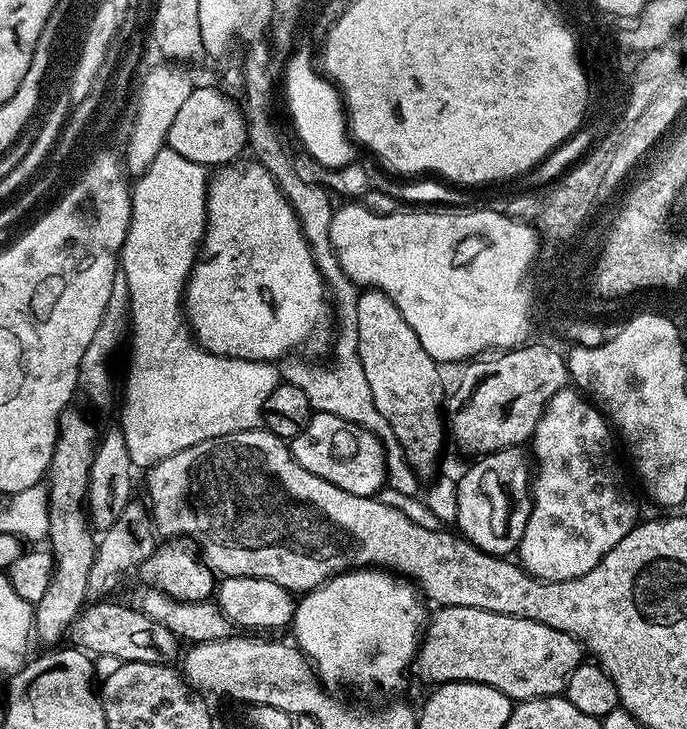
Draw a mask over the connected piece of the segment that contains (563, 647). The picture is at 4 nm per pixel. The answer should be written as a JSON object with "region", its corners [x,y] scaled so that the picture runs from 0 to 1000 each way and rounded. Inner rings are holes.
{"region":[[[640,831],[633,835],[635,841],[627,841],[626,849],[622,852],[620,860],[614,868],[611,890],[606,893],[603,907],[603,922],[607,922],[614,931],[623,937],[623,941],[639,941],[642,938],[654,938],[655,936],[696,936],[707,941],[719,941],[719,947],[731,947],[731,952],[737,952],[748,963],[760,960],[776,960],[777,957],[789,957],[790,955],[812,955],[820,951],[830,925],[836,925],[836,919],[847,909],[847,885],[830,870],[824,870],[818,864],[806,864],[806,859],[795,859],[782,850],[771,848],[754,848],[753,845],[738,845],[737,842],[719,842],[713,837],[702,837],[700,834],[686,834],[684,831],[655,831],[654,834]]]}

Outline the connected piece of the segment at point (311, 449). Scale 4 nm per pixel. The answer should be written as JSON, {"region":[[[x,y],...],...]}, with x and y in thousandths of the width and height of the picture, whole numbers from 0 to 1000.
{"region":[[[473,565],[456,568],[447,584],[425,599],[422,613],[434,639],[445,639],[451,650],[463,650],[463,656],[475,656],[475,661],[486,661],[486,667],[509,678],[546,682],[552,676],[547,674],[560,668],[559,615],[552,601],[520,582],[504,579],[504,573]]]}

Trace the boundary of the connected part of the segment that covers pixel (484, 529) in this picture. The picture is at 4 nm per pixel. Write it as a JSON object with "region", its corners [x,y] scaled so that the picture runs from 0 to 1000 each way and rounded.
{"region":[[[753,612],[700,624],[694,630],[699,632],[684,638],[675,654],[664,658],[667,700],[662,723],[677,741],[715,763],[739,765],[755,753],[766,716],[774,704],[773,695],[751,682],[767,682],[771,675],[771,631],[766,620],[763,627],[763,620],[761,613]]]}

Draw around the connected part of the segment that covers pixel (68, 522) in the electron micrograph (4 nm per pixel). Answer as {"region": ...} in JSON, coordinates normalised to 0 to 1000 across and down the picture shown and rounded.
{"region":[[[100,557],[93,561],[87,571],[87,597],[82,601],[79,623],[76,624],[76,638],[70,641],[67,649],[67,668],[71,680],[71,733],[68,745],[73,748],[76,760],[76,797],[73,804],[61,815],[61,820],[49,831],[47,841],[47,859],[51,877],[60,878],[64,886],[82,886],[87,878],[100,871],[106,852],[116,841],[118,834],[124,833],[127,793],[131,790],[132,774],[140,764],[141,737],[131,723],[128,704],[125,701],[125,687],[128,684],[128,657],[131,656],[131,639],[140,621],[141,605],[134,604],[134,582],[128,578],[128,571],[122,565],[115,565],[111,557]]]}

